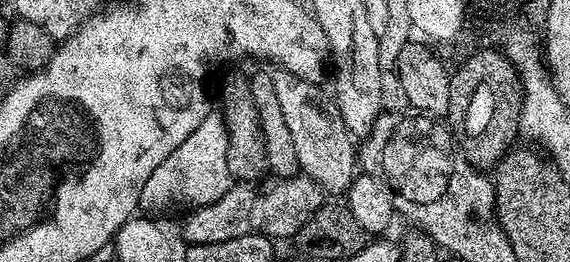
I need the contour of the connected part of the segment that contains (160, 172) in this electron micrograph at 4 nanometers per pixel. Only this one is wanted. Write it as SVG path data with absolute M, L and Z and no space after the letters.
M209 113L202 125L198 125L198 129L194 129L194 133L190 133L190 137L186 137L186 141L182 141L182 145L178 145L178 149L174 149L174 153L170 153L158 169L154 169L154 173L150 173L146 185L142 185L140 207L152 213L150 211L160 211L171 203L181 203L184 209L195 209L218 201L218 197L222 197L230 186L227 148L228 130L223 114Z

